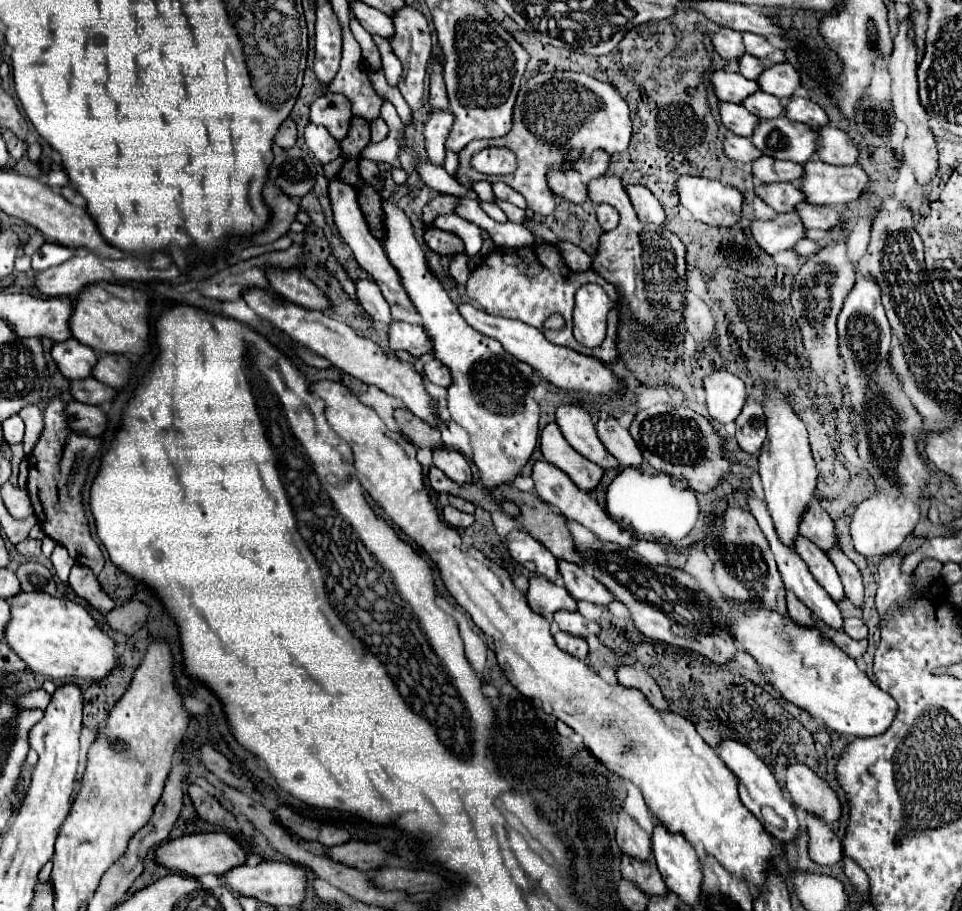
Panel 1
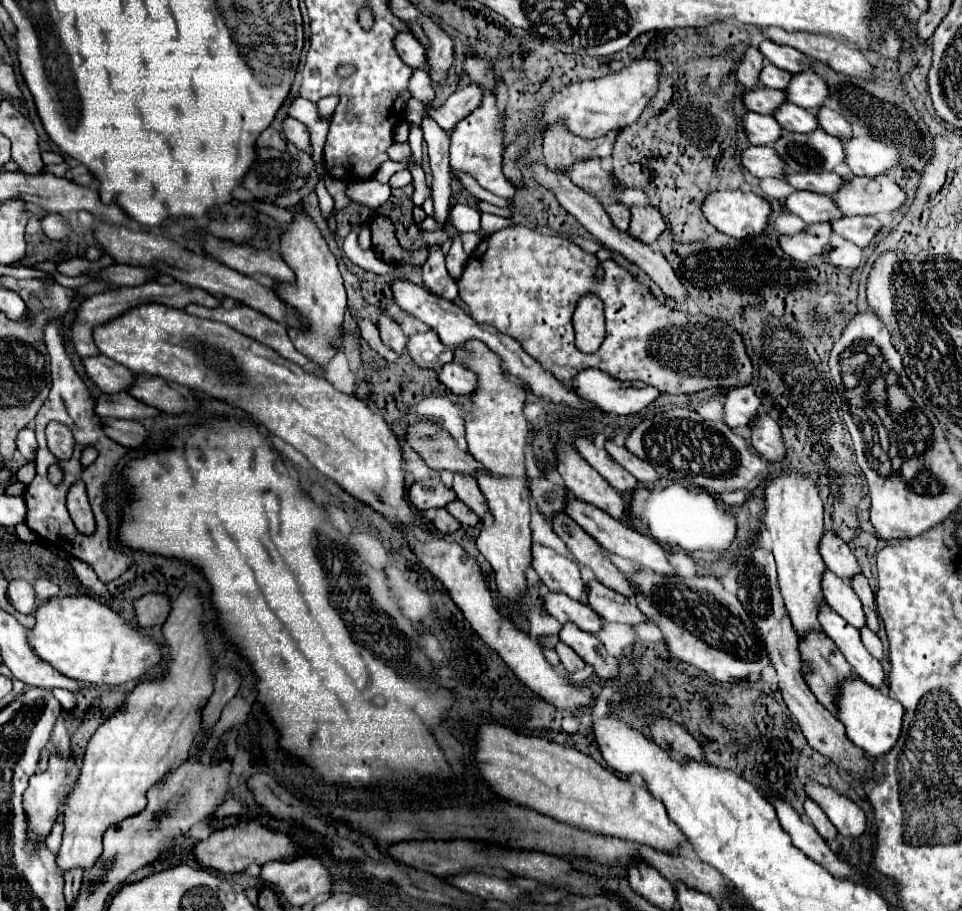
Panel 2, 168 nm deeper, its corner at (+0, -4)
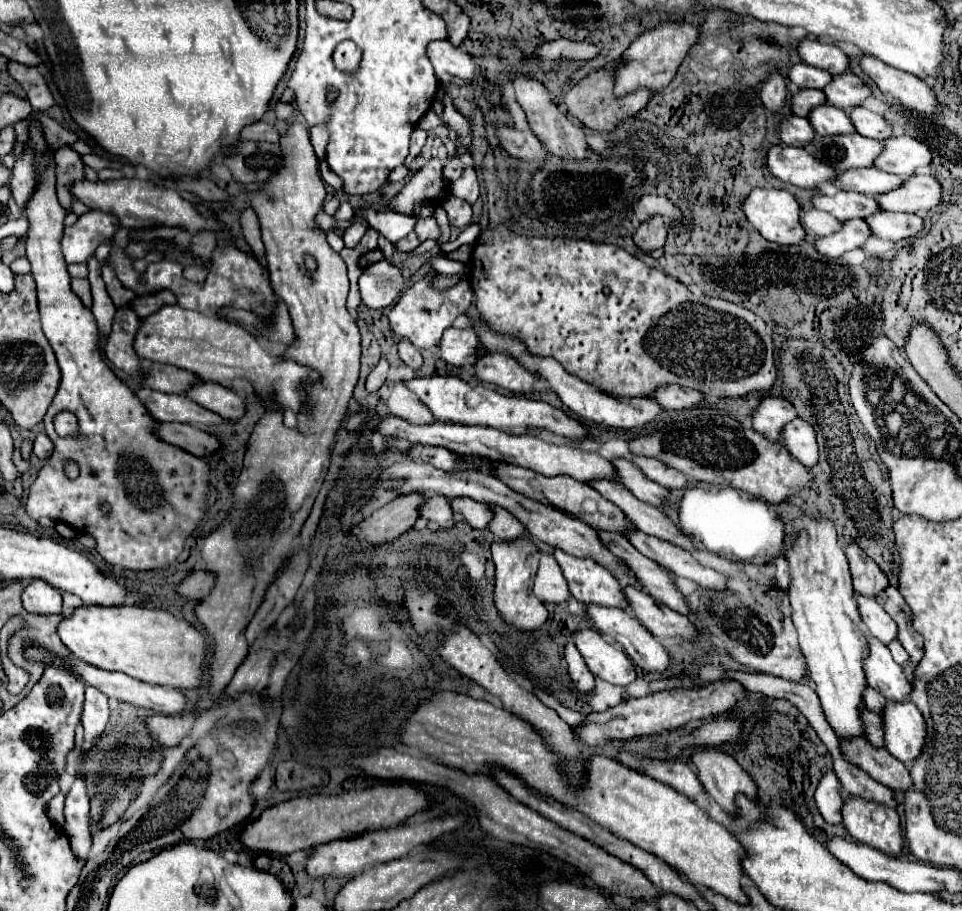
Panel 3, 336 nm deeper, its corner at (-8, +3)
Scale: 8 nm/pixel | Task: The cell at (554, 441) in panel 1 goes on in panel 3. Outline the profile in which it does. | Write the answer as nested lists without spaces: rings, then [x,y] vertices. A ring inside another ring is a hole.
[[[598,478],[596,482],[588,482],[588,486],[592,486],[596,492],[600,492],[604,498],[608,498],[612,504],[620,506],[620,510],[624,510],[624,516],[642,532],[652,534],[656,538],[668,540],[684,550],[694,550],[694,544],[690,542],[688,536],[684,536],[676,524],[662,514],[656,506],[640,502],[630,490],[626,490],[626,486],[622,486],[620,482],[608,482],[608,478]]]

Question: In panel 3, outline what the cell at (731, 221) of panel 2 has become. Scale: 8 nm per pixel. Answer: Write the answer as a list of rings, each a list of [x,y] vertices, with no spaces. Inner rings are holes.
[[[756,188],[740,204],[750,226],[766,240],[776,244],[800,244],[804,228],[800,226],[800,206],[786,190]]]

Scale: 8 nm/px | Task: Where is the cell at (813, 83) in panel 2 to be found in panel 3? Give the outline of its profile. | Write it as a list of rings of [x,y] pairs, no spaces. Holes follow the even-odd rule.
[[[852,72],[836,74],[830,82],[830,86],[826,86],[822,92],[824,92],[828,104],[842,108],[842,110],[850,110],[850,108],[858,106],[864,98],[870,96],[868,86]]]

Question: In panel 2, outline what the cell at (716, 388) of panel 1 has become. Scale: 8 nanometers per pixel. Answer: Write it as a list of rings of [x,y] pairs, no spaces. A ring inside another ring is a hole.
[[[752,385],[730,389],[724,403],[724,415],[728,427],[746,427],[752,419],[758,417],[762,401],[756,397]]]

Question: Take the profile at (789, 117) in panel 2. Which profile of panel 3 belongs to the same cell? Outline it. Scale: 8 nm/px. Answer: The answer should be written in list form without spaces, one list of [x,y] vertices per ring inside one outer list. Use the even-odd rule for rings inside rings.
[[[830,104],[816,106],[816,110],[812,110],[808,120],[810,120],[814,132],[820,134],[820,136],[854,132],[854,126],[852,126],[850,118],[846,116],[846,112],[840,110],[840,108],[834,108]]]

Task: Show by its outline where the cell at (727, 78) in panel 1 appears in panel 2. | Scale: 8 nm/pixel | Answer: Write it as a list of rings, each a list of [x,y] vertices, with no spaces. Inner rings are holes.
[[[760,87],[756,91],[746,91],[744,103],[750,111],[762,113],[762,115],[772,115],[782,103],[786,103],[786,93],[768,89],[768,87]]]

